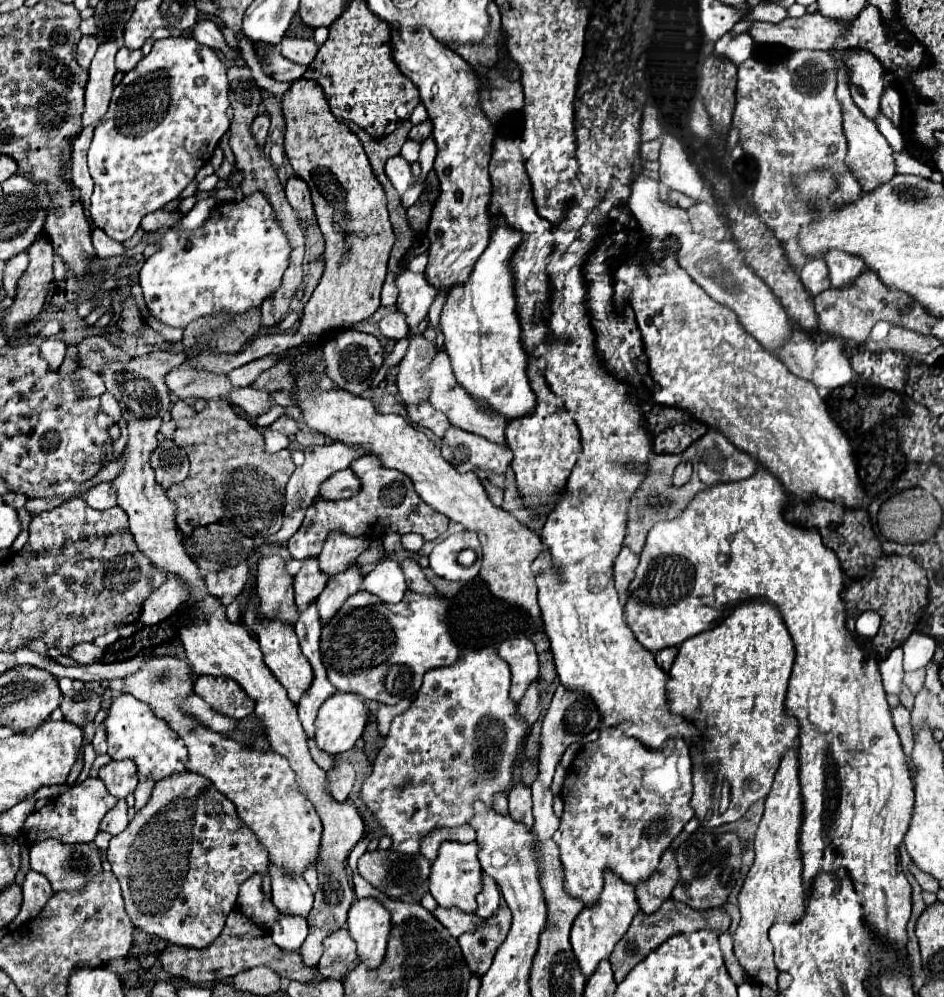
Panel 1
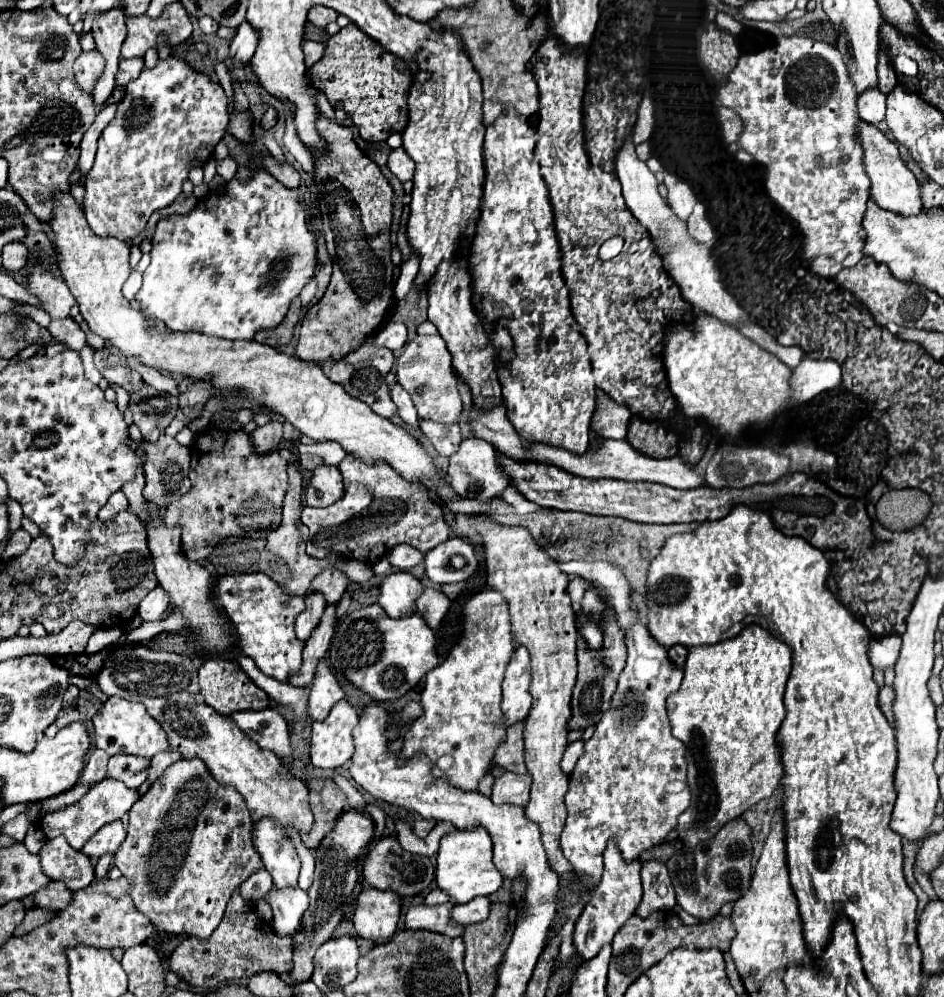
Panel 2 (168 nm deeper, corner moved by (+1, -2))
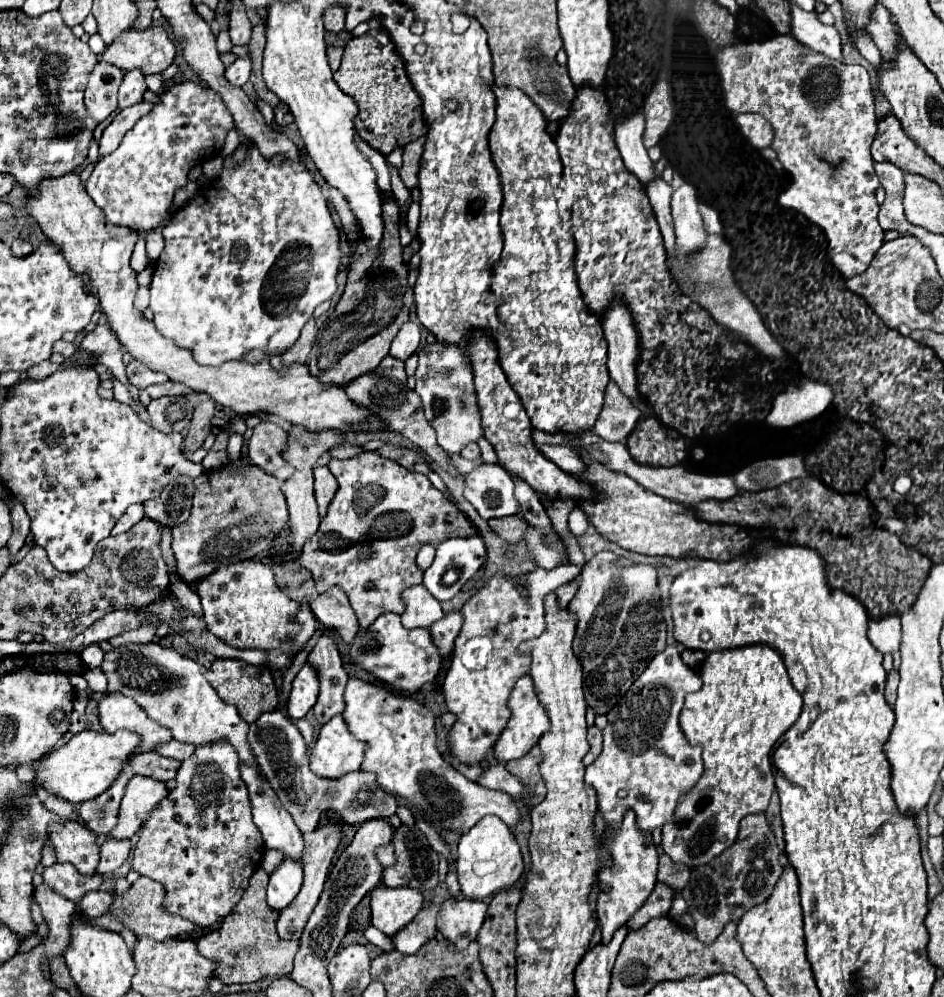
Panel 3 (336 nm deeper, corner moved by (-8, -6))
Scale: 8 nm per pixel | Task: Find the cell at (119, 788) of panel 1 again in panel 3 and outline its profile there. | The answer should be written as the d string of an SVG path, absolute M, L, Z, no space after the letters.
M139 753L133 755L129 759L129 767L135 775L143 775L143 777L153 777L157 781L169 781L175 779L177 769L179 769L179 761L175 759L167 759L159 753Z

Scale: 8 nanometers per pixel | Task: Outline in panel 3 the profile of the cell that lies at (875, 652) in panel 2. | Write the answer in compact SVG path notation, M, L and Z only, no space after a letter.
M889 615L879 621L869 621L869 641L881 655L893 655L901 649L901 623L897 615Z

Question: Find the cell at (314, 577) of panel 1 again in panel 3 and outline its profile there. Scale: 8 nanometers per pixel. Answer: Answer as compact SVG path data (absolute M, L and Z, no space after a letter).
M325 633L319 635L307 661L315 665L315 669L319 671L321 691L319 691L319 699L313 709L315 709L317 721L323 725L329 721L329 717L343 713L345 709L343 691L347 685L347 673L341 665L341 657L339 657L333 637Z

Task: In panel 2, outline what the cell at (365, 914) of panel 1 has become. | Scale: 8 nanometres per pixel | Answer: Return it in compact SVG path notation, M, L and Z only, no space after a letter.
M374 887L364 889L352 919L358 935L374 943L386 943L396 933L400 903L402 899L394 891L380 891Z

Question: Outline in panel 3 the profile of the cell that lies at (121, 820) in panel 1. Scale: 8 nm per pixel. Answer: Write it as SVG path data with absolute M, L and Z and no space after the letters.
M107 839L101 845L101 861L97 865L97 873L105 875L105 873L113 873L115 869L119 869L127 857L131 853L131 841L129 839Z

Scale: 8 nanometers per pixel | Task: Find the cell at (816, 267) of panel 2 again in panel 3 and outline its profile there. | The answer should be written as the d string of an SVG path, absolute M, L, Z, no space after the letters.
M837 253L837 255L833 257L833 265L835 265L837 271L843 273L845 279L855 277L855 275L859 275L859 273L863 273L863 271L867 269L867 265L863 265L861 261L857 261L857 259L855 259L853 255L849 255L849 253Z

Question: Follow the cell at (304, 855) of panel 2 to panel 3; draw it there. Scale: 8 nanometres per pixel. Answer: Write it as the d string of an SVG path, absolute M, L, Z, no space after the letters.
M281 711L263 713L257 721L253 721L249 725L249 737L247 739L249 739L249 745L253 749L253 755L259 761L261 771L265 773L267 781L275 789L281 805L295 819L295 825L299 827L299 831L303 831L303 833L313 831L317 827L317 823L321 821L321 815L325 811L335 815L337 819L345 821L341 825L343 839L341 839L337 853L341 853L351 843L351 839L355 835L355 827L353 827L355 823L369 821L369 819L389 819L391 815L395 815L397 799L393 795L385 793L377 785L377 781L373 779L371 773L353 771L353 773L347 773L341 779L321 779L321 777L317 777L309 769L309 757L307 757L307 751L305 751L305 741L301 737L299 729Z

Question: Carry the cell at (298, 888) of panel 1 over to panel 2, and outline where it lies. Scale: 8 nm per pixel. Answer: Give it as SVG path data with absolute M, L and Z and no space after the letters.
M264 817L264 821L260 819L254 823L252 837L256 851L264 861L264 867L274 879L274 885L296 885L300 873L300 857L294 849L294 843L282 831L282 825L272 817Z

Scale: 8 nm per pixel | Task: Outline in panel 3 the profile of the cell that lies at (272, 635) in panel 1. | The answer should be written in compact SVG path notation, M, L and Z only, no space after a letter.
M239 561L213 571L203 579L197 595L201 597L207 629L237 649L281 649L295 655L315 633L317 617L311 607L289 599L277 587L271 567L259 561Z

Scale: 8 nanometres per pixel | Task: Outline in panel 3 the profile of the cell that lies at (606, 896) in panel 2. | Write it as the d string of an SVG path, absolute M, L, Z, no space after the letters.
M627 811L621 823L621 829L613 837L603 837L613 865L599 871L599 895L597 895L597 917L601 925L601 945L607 945L613 933L627 925L627 921L639 911L639 907L651 895L657 883L657 847L651 835L637 831L635 813Z

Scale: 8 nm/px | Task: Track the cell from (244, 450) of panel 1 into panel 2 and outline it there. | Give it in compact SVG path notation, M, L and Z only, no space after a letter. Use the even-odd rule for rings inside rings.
M244 431L200 433L200 439L192 447L192 487L180 497L180 501L176 501L176 505L168 505L164 517L168 527L182 529L182 553L186 559L200 563L208 559L212 549L226 537L244 537L244 529L240 529L240 513L244 513L248 501L264 501L264 517L268 517L264 533L270 535L278 529L282 519L282 499L288 489L286 467L288 465L278 451L256 455L250 437ZM256 485L260 485L260 493L256 493Z

